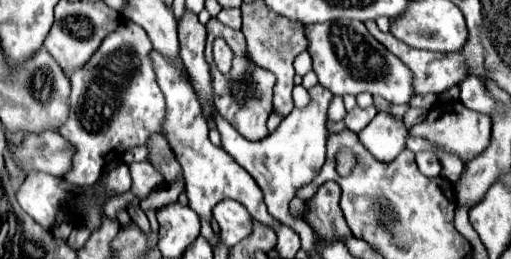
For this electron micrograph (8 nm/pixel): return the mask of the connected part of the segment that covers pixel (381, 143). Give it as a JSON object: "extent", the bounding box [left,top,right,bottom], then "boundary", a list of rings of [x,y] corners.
{"extent":[358,113,408,163],"boundary":[[[378,113],[358,137],[378,161],[390,163],[406,149],[408,129],[402,119],[392,117],[390,113]]]}

